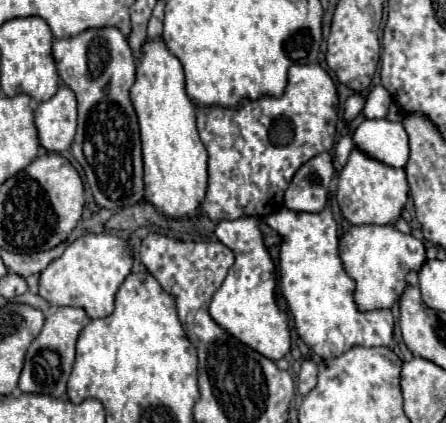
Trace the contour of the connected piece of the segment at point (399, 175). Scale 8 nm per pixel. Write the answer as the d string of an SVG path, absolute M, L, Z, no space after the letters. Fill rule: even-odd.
M354 148L348 156L344 170L338 176L336 200L342 216L354 224L394 224L402 216L402 208L408 200L408 180L402 168L390 168L378 160L368 158L364 152Z

